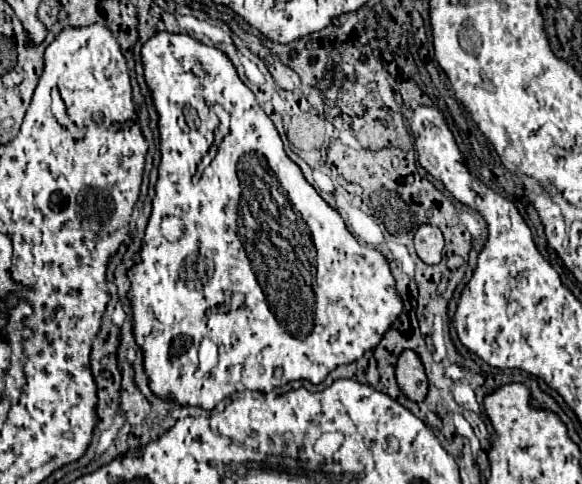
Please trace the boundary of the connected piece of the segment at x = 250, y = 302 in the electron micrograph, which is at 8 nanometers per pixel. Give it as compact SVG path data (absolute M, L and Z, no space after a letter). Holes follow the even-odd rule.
M156 32L144 46L142 46L142 64L144 64L144 78L152 94L152 104L158 114L158 130L160 130L160 168L158 168L158 182L156 182L156 196L152 200L152 214L146 224L144 242L138 252L138 260L128 268L128 280L130 280L130 292L128 298L132 302L132 318L134 318L134 338L144 354L144 372L148 376L150 390L162 398L172 400L180 406L198 406L202 410L212 410L216 404L220 404L226 396L240 392L240 390L253 390L272 392L276 386L284 386L288 382L296 380L308 380L314 386L320 384L334 368L352 364L364 356L364 352L374 350L384 334L394 326L398 316L404 310L402 298L396 292L396 282L390 272L388 260L382 252L376 248L368 248L366 244L360 244L350 230L346 228L342 216L314 190L314 186L304 178L298 164L294 164L286 152L282 138L270 120L270 116L260 108L256 102L256 96L252 90L238 78L234 64L230 58L214 48L206 46L200 40L188 36L188 34L172 34L172 32ZM208 102L218 102L230 112L230 128L228 134L222 138L222 142L216 146L216 150L210 150L212 136L214 136L214 114L210 112ZM164 216L182 216L186 222L186 232L178 242L168 242L160 232L160 220ZM270 298L282 298L282 318L278 318L274 306L270 304ZM208 336L218 344L218 364L204 374L200 380L196 378L198 368L198 346L200 340Z

